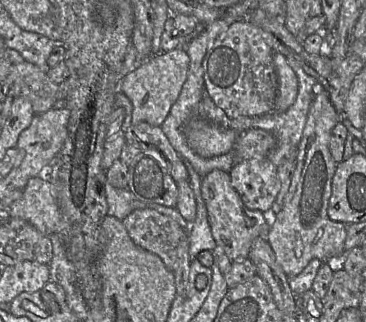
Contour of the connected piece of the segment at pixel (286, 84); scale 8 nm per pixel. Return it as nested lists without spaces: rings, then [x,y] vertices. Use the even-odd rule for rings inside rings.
[[[280,53],[273,54],[278,79],[278,92],[273,111],[285,112],[295,102],[298,95],[298,78],[288,65],[287,59]]]

